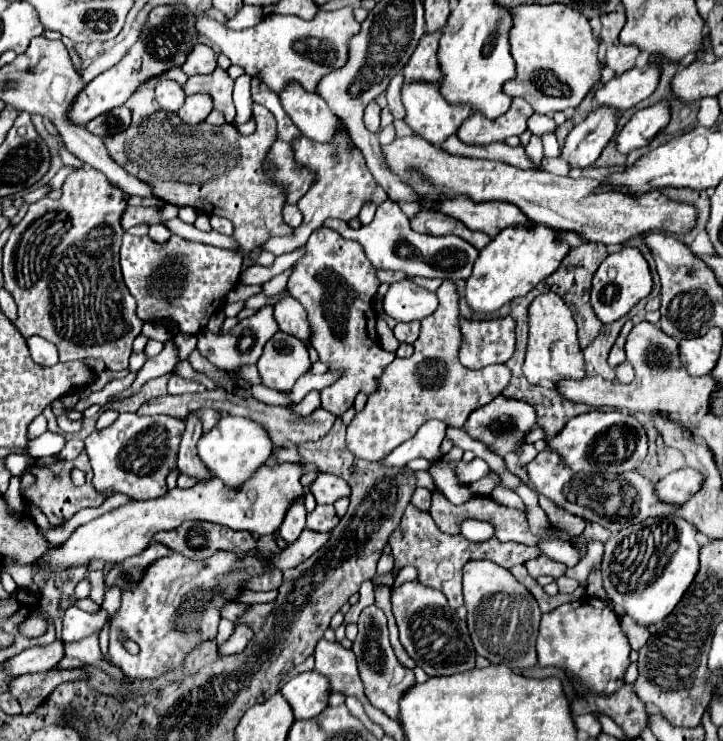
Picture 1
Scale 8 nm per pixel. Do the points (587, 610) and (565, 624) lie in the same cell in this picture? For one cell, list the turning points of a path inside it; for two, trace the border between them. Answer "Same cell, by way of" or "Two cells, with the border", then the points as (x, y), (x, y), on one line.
Same cell, by way of (586, 610), (582, 620)

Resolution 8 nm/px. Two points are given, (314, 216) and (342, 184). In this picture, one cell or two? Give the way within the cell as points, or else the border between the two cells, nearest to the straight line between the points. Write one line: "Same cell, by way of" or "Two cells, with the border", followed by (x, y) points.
Same cell, by way of (328, 199)

